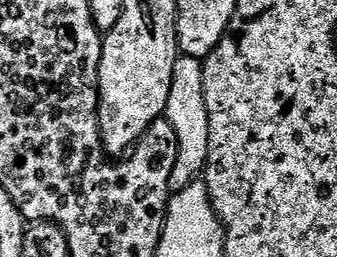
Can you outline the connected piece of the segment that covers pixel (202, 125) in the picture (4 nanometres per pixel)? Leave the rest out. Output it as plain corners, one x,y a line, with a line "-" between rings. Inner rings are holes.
178,55
175,78
171,84
171,98
167,98
164,119
169,120
174,134
177,135
175,137
177,161
169,179
169,186
173,190
185,188
188,184
194,183
204,173
205,163
209,161
209,115
207,114
207,102
205,101
205,65
198,57

